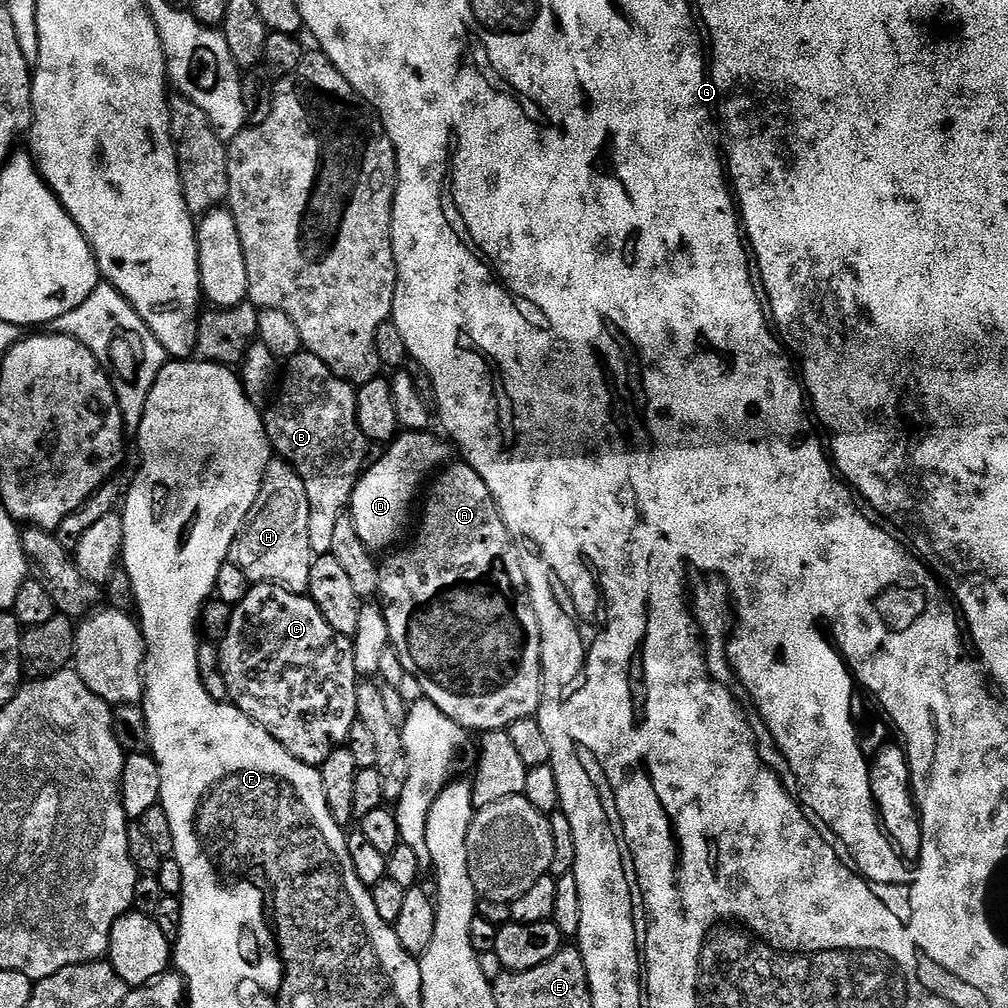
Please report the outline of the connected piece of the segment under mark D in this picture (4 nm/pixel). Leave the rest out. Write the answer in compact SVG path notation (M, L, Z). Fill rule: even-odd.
M404 432L397 435L383 452L384 457L373 464L371 461L357 479L350 501L354 530L364 547L373 554L380 554L383 548L393 547L391 544L399 538L416 495L418 500L426 481L445 463L443 442L435 440L428 432Z

